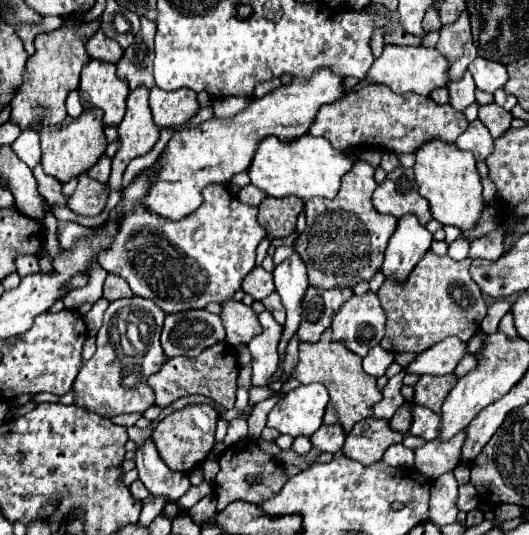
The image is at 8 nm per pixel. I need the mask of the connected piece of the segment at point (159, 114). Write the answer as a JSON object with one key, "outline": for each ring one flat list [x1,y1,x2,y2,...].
{"outline":[[159,87,151,89,149,107,153,111,153,121,157,127,183,127,197,111,197,93,189,89,177,91,161,91]]}

